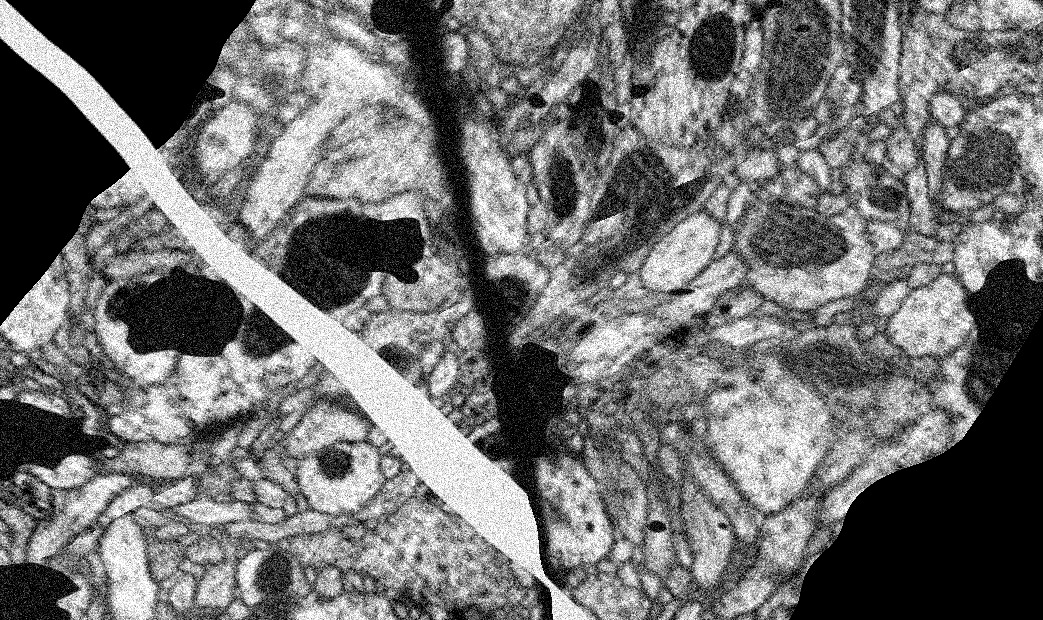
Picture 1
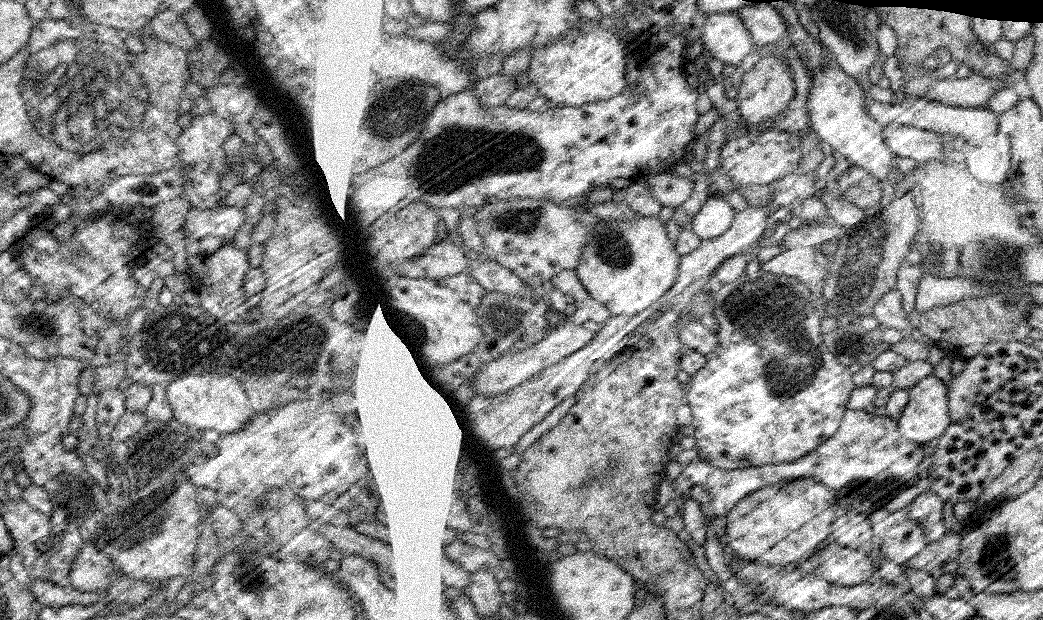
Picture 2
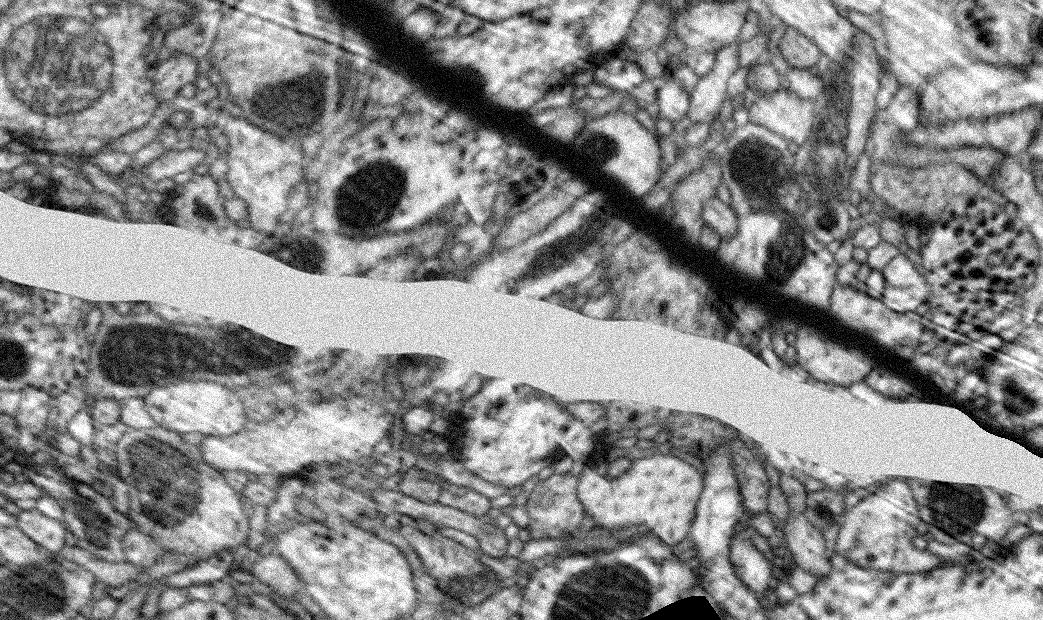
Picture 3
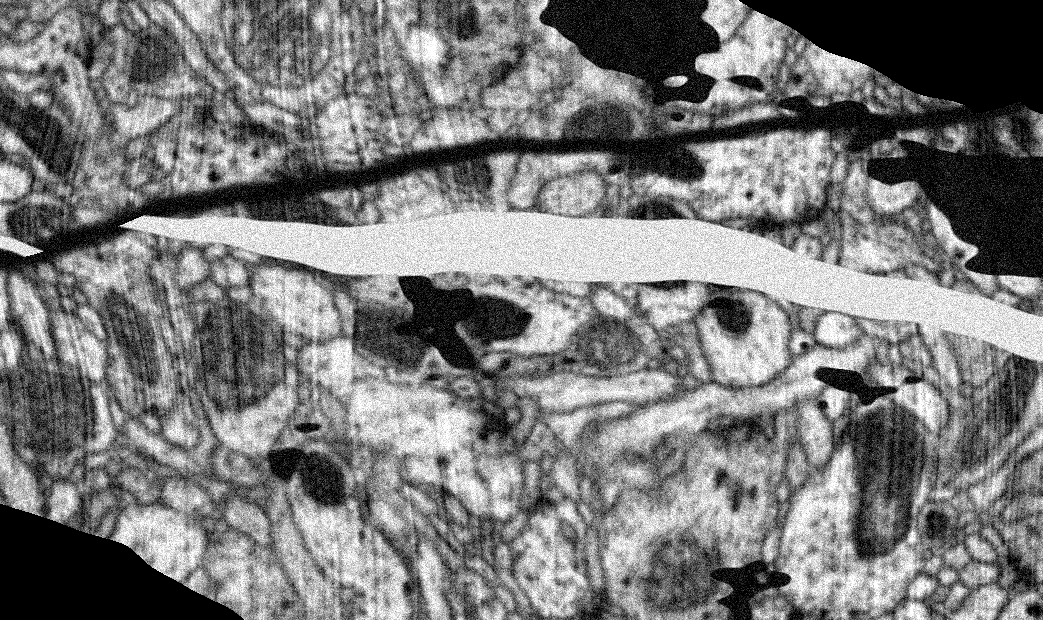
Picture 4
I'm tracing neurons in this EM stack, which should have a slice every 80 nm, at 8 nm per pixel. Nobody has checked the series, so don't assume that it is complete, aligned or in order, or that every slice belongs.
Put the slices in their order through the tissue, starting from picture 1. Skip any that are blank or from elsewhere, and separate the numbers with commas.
1, 3, 2, 4

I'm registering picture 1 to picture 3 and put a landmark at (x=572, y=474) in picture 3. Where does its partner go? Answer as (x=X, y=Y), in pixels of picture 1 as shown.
(x=577, y=593)

